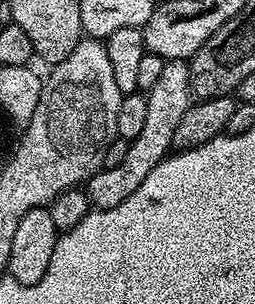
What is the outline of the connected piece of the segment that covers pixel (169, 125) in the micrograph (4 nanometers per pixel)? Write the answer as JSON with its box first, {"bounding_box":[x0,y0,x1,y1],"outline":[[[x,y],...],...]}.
{"bounding_box":[87,60,191,210],"outline":[[[185,60],[166,61],[163,72],[159,75],[159,80],[145,94],[147,100],[147,117],[143,123],[143,132],[135,136],[130,141],[127,148],[127,156],[123,156],[123,164],[102,169],[93,175],[87,183],[87,193],[89,195],[90,207],[106,210],[115,208],[115,204],[123,204],[135,188],[147,180],[147,175],[151,173],[151,168],[158,166],[170,153],[175,136],[175,127],[179,120],[183,120],[183,112],[191,104],[189,92],[189,64]]]}

